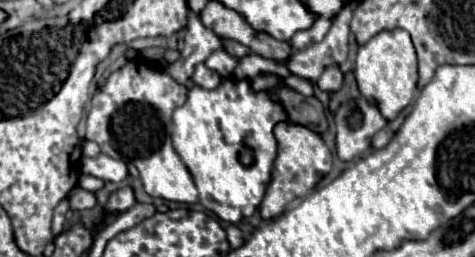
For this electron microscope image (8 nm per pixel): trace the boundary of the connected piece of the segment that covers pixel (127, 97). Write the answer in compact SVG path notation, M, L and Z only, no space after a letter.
M131 60L127 62L125 68L113 72L105 84L95 92L93 96L93 106L91 112L87 116L87 134L85 140L93 140L99 144L101 152L111 156L111 158L127 158L127 162L135 164L135 168L141 174L145 192L157 198L165 198L165 200L173 200L173 202L185 202L185 204L193 204L197 202L197 188L193 184L193 178L187 170L187 166L183 164L183 160L179 158L179 154L175 152L173 144L171 144L171 114L177 106L181 106L187 98L187 88L177 84L167 72L157 72L153 68L149 68L147 64L139 62L139 60Z

